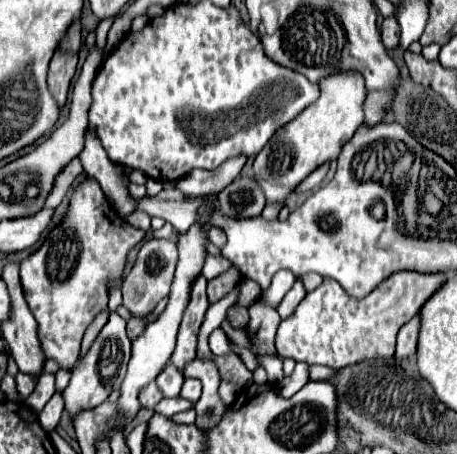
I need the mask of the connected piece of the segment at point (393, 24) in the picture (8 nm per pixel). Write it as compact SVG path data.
M387 17L381 23L381 35L383 35L383 45L387 51L399 47L399 25L395 17Z

